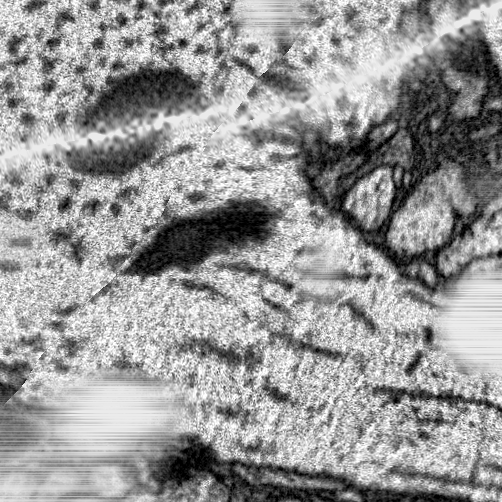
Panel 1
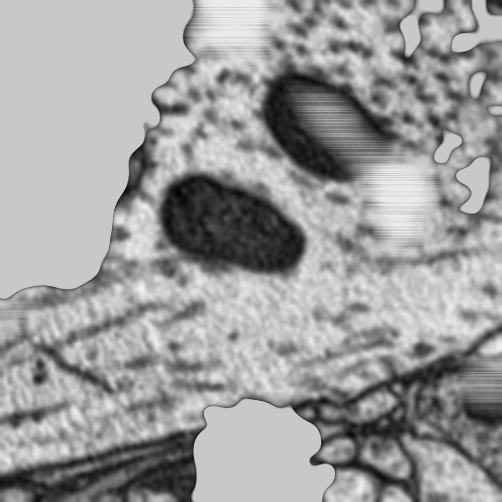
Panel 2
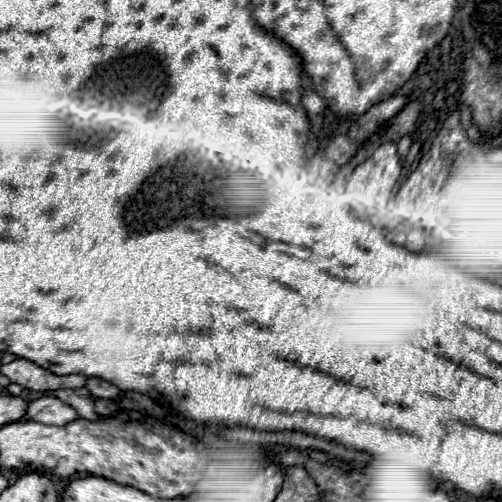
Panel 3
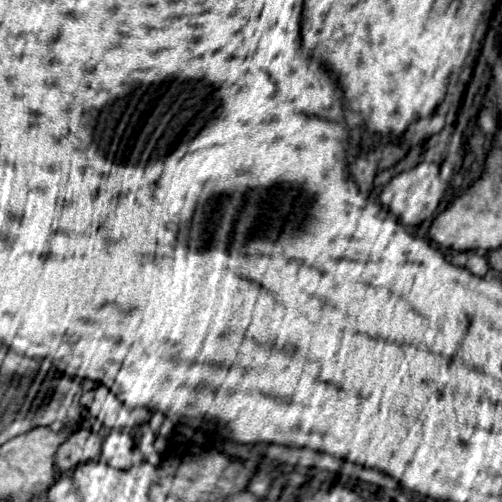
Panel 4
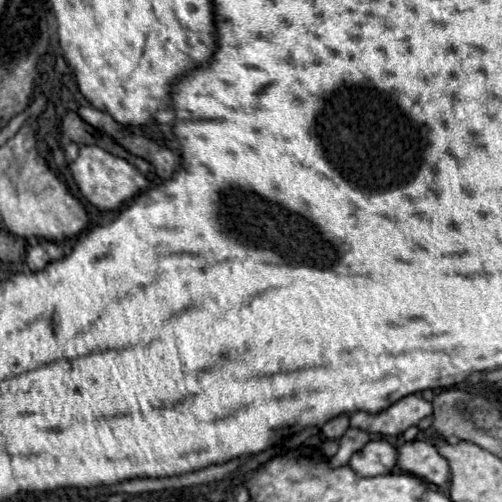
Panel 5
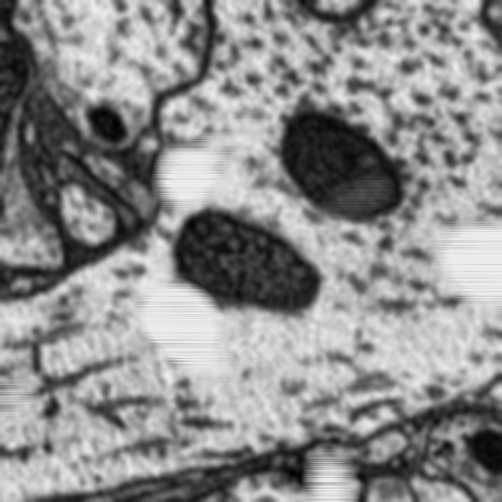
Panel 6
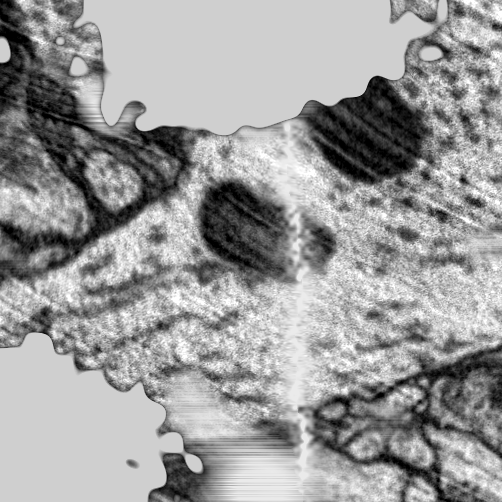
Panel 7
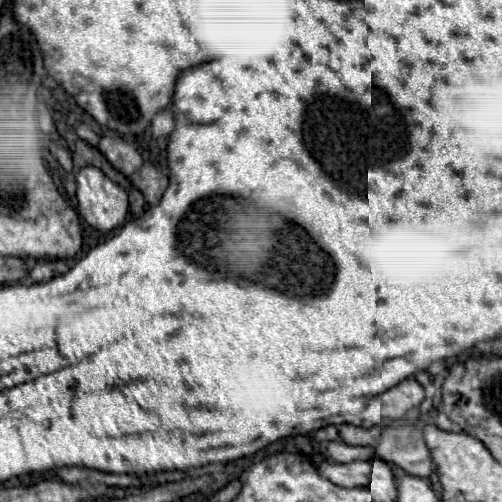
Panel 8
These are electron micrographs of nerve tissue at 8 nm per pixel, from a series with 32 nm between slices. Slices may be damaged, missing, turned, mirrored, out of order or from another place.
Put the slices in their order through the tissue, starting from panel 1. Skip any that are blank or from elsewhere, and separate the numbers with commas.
1, 4, 5, 3, 7, 2, 6, 8

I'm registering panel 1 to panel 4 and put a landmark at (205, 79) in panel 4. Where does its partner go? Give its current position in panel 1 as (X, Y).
(181, 72)

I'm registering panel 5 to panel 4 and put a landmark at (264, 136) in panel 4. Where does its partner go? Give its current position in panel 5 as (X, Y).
(268, 150)

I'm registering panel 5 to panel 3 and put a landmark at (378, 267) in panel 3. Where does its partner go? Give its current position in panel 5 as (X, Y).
(80, 283)

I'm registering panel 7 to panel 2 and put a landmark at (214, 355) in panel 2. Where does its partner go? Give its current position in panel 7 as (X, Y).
(242, 366)

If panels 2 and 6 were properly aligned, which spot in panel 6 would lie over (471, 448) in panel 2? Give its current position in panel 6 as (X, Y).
(481, 492)

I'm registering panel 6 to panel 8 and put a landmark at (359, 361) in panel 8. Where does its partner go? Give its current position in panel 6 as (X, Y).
(343, 374)

